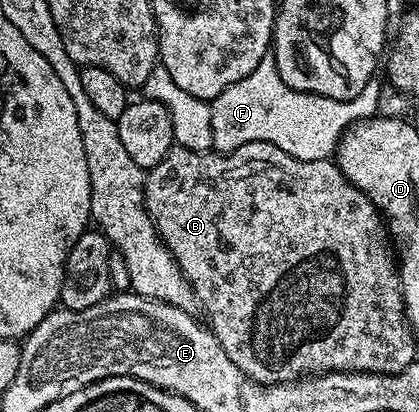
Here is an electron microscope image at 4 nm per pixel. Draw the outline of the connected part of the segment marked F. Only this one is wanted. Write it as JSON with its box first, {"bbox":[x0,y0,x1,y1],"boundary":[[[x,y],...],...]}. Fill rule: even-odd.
{"bbox":[209,58,380,160],"boundary":[[[273,58],[261,60],[248,78],[240,78],[240,82],[228,86],[228,90],[209,101],[213,151],[225,154],[248,142],[268,142],[280,146],[280,150],[292,158],[329,160],[337,153],[338,141],[351,125],[377,115],[380,89],[371,82],[356,99],[350,100],[297,92],[280,78]]]}

